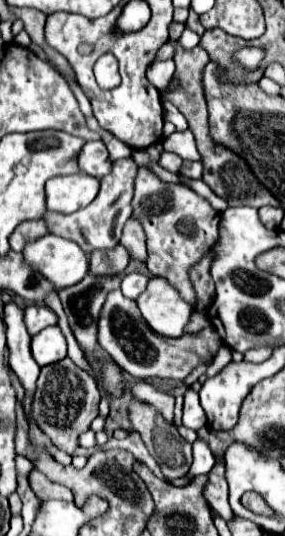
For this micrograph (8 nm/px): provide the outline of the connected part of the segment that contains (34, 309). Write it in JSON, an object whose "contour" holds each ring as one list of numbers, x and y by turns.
{"contour":[[28,305,24,309,24,323,26,323,26,329,30,335,36,335,38,331,42,331,44,327,48,325,56,325,58,323,58,317,56,313,46,307,46,305]]}

